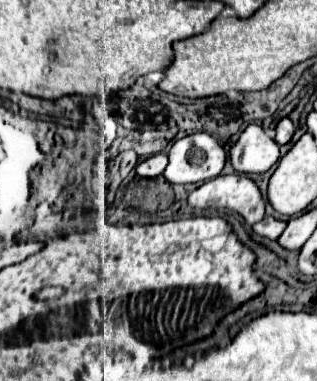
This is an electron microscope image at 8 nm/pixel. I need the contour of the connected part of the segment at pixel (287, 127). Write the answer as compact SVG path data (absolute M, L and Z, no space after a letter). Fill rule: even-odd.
M282 118L280 122L278 122L278 126L276 126L276 142L278 144L288 144L290 140L292 140L292 136L294 136L294 132L296 132L296 124L290 120L290 118Z

